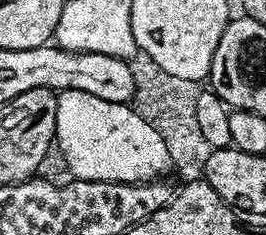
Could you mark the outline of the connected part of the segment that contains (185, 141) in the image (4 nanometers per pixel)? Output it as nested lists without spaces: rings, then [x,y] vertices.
[[[146,55],[136,58],[136,61],[130,62],[135,84],[135,112],[141,114],[154,127],[161,139],[165,139],[165,147],[169,151],[171,165],[174,168],[179,168],[183,173],[191,173],[187,175],[202,174],[212,149],[209,143],[205,143],[197,123],[197,95],[201,91],[200,82],[169,75],[169,71],[157,67],[157,63],[153,63]]]

